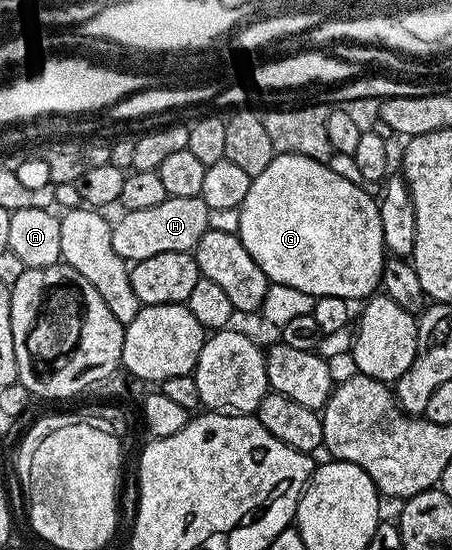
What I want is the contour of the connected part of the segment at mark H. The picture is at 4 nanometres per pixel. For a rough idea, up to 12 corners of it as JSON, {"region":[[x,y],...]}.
{"region":[[202,197],[123,211],[113,249],[128,261],[194,252],[211,221]]}

